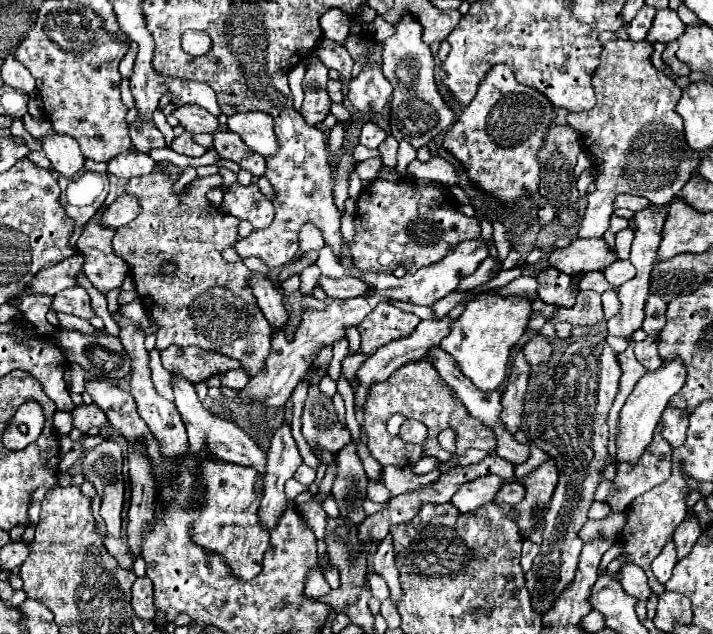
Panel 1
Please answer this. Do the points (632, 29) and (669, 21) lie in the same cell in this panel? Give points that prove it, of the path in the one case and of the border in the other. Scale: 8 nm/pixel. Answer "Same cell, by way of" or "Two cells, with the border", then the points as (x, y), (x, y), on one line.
Two cells, with the border (645, 40), (645, 38), (647, 37), (647, 32), (649, 32), (649, 30), (651, 29), (653, 20), (655, 19), (656, 13), (658, 11)

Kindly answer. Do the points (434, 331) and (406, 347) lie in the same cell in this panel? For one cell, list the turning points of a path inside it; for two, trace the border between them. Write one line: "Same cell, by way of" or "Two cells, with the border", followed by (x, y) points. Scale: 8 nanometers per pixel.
Same cell, by way of (420, 340)

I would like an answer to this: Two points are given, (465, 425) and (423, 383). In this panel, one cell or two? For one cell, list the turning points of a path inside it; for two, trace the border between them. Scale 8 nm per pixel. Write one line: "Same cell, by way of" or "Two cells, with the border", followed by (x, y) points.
Same cell, by way of (448, 401)

